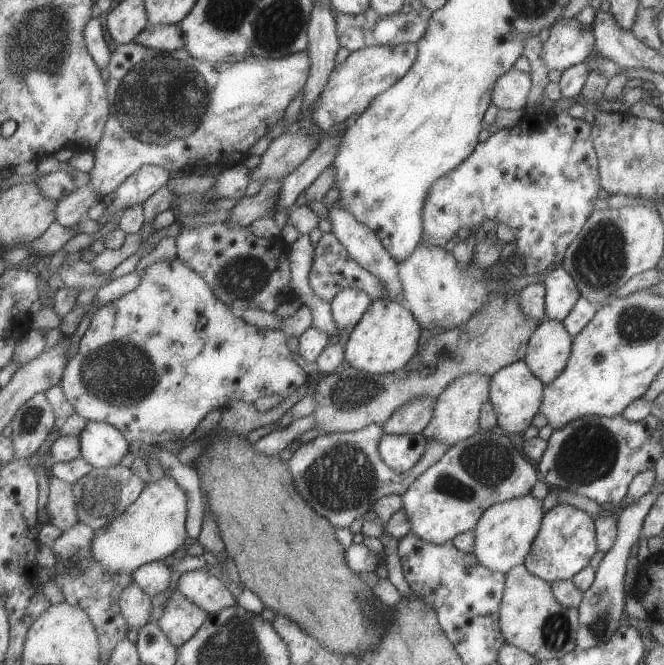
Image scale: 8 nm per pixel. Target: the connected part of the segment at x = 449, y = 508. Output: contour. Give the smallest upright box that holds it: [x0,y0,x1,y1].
[400,429,541,545]

